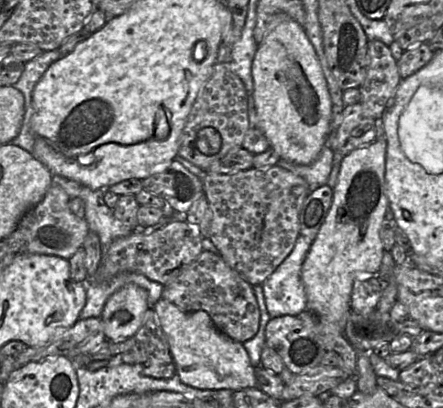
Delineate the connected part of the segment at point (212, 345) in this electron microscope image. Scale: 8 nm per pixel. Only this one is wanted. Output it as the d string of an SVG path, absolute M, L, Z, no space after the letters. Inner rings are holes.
M160 298L153 307L159 317L162 330L167 338L170 353L180 380L198 389L229 389L233 391L256 388L255 367L243 344L220 332L205 311L185 312L165 298Z

